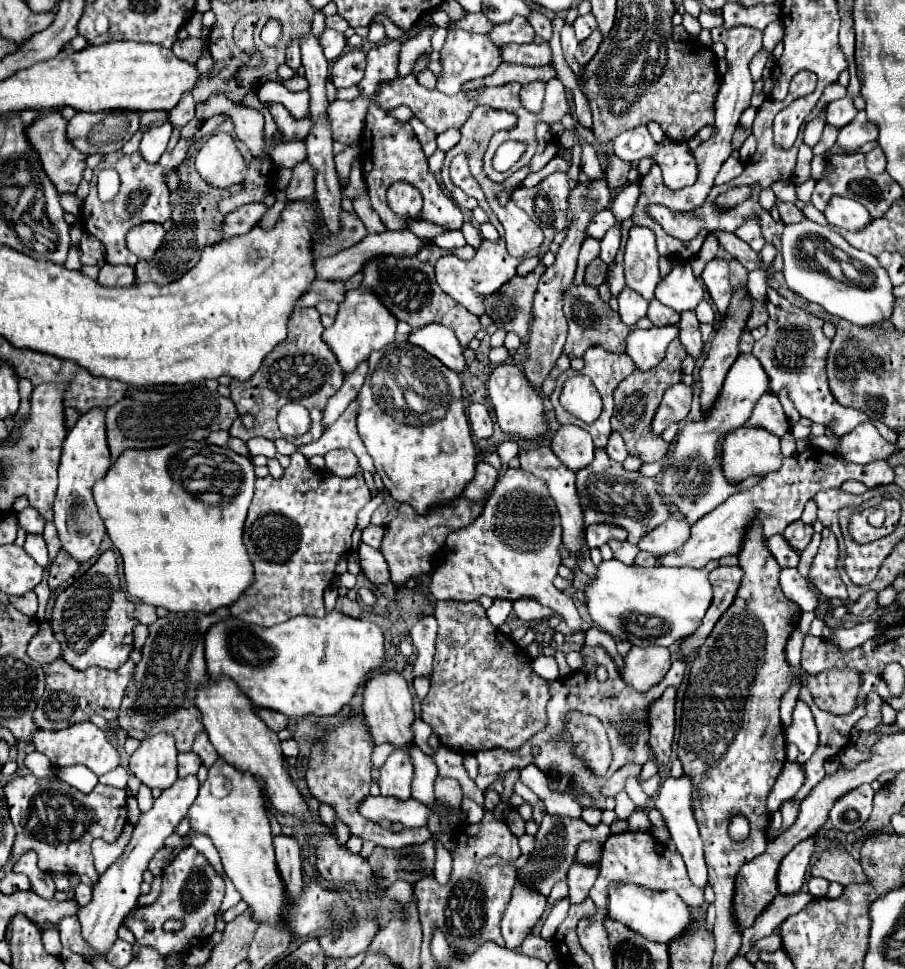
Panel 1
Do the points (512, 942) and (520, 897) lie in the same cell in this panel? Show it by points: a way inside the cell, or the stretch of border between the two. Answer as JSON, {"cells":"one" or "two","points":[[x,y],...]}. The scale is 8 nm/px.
{"cells":"one","points":[[513,939]]}

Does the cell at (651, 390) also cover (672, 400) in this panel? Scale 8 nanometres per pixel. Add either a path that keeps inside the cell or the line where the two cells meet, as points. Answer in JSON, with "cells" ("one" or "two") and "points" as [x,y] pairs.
{"cells":"two","points":[[661,436],[656,436],[651,431],[651,421],[661,404],[665,391],[669,387],[681,382]]}

